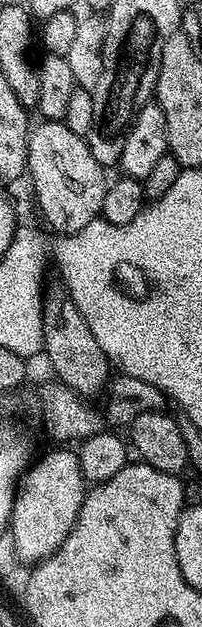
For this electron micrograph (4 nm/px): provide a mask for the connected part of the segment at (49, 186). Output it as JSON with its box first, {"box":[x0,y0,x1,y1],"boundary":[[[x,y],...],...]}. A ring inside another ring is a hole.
{"box":[26,120,108,235],"boundary":[[[42,120],[39,123],[26,139],[28,179],[34,185],[34,194],[47,224],[59,230],[59,235],[75,234],[84,228],[84,224],[101,215],[108,185],[107,171],[98,163],[96,156],[92,156],[85,137],[72,132],[65,121]]]}

